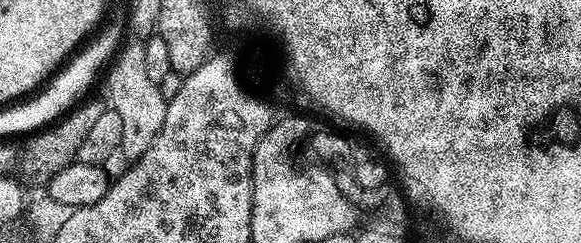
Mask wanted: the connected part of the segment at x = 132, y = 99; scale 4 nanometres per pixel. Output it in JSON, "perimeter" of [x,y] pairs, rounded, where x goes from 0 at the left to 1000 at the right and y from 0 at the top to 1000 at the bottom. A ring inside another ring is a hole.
{"perimeter":[[[238,165],[229,169],[219,189],[215,177],[201,210],[193,267],[181,292],[182,370],[189,383],[188,449],[200,457],[213,510],[208,630],[224,634],[222,642],[246,634],[258,605],[262,576],[272,551],[272,531],[282,510],[289,416],[287,391],[284,383],[279,391],[281,358],[255,313],[248,267],[246,177]]]}

